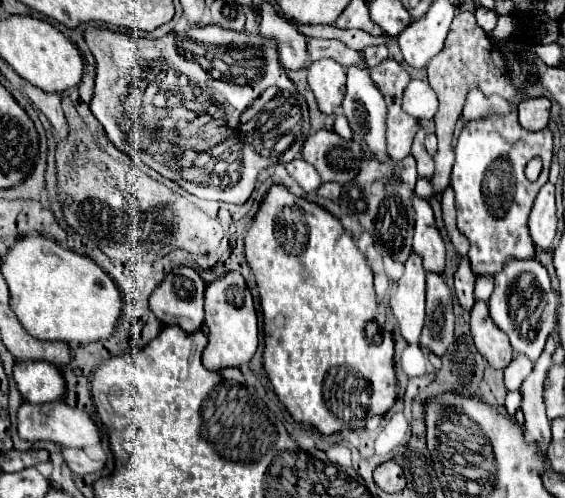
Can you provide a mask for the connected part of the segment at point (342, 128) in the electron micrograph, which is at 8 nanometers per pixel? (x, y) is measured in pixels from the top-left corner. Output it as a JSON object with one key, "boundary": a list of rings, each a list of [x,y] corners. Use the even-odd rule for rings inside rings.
{"boundary":[[[338,115],[338,117],[336,117],[334,131],[336,131],[336,133],[342,137],[342,139],[350,139],[350,137],[352,137],[352,129],[350,129],[350,125],[348,125],[346,115]]]}

